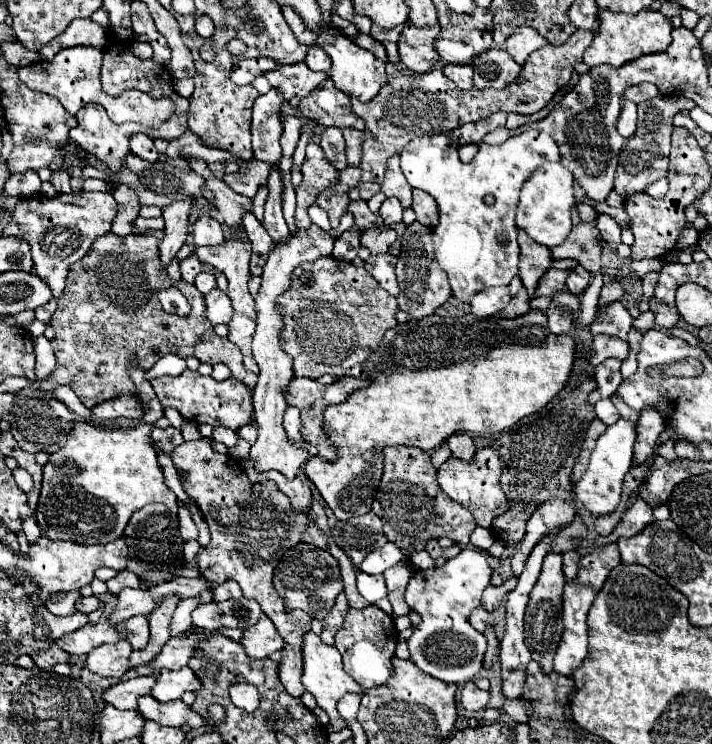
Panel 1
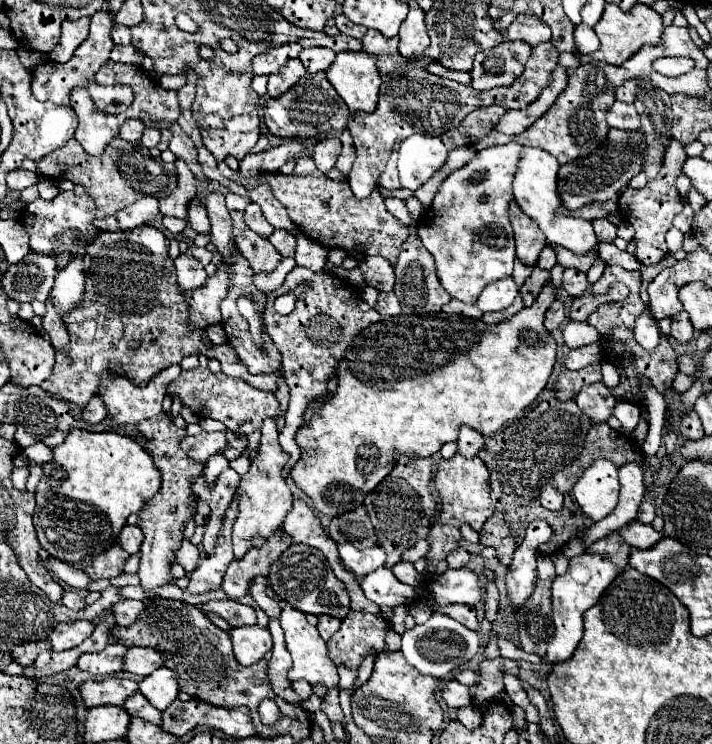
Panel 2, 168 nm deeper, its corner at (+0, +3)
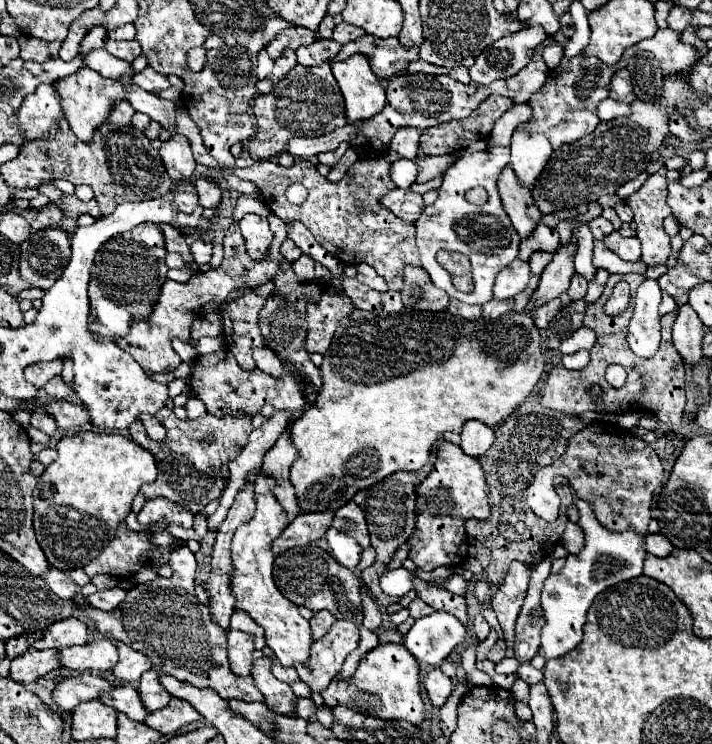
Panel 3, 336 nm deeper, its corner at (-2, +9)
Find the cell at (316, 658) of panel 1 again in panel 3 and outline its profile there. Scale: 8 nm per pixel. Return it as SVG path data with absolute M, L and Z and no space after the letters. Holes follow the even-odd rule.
M259 474L255 484L253 484L253 494L255 494L255 504L257 504L255 516L247 524L241 524L233 536L235 572L231 576L231 588L233 588L233 594L237 598L235 608L245 610L259 626L263 626L267 644L275 652L277 660L285 668L291 668L295 664L307 662L307 656L309 656L309 650L313 644L313 636L311 636L309 620L305 620L299 614L299 606L291 604L277 590L277 586L273 582L271 572L273 572L273 560L275 558L273 558L269 546L283 532L283 528L289 524L287 512L283 512L283 508L279 508L279 502L275 500L273 490L275 490L275 480Z

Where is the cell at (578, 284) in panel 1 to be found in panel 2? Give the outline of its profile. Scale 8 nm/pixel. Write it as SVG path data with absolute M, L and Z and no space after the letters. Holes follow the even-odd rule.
M567 268L563 274L563 288L569 296L581 296L589 290L589 282L587 282L587 274L579 272L575 268Z

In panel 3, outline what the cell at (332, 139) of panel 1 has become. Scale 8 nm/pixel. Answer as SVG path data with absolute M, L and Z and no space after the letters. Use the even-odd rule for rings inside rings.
M341 144L335 152L323 152L323 154L319 154L319 156L317 156L317 160L319 160L321 164L333 166L333 164L337 164L337 162L339 162L339 158L341 158L341 156L343 156L343 152L345 152L345 148L347 148L347 144Z

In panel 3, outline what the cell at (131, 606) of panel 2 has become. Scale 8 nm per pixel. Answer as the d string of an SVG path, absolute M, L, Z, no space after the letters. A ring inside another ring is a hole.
M109 588L105 592L95 592L93 596L87 598L87 602L93 608L99 608L99 610L113 610L113 608L117 608L125 600L125 596L127 596L125 590L121 590L121 588Z

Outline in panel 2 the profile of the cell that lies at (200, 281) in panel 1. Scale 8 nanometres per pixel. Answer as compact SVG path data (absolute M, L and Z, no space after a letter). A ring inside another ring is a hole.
M179 254L175 260L175 270L177 270L177 286L181 286L183 290L193 290L201 286L207 278L205 270L191 254Z

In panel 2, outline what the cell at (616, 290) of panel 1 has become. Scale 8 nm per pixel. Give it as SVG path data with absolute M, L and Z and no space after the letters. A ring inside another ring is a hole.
M585 292L583 296L575 298L571 302L571 310L569 310L569 320L577 320L577 322L583 322L587 320L587 316L597 310L597 306L601 304L601 298L603 296L593 296L591 292Z

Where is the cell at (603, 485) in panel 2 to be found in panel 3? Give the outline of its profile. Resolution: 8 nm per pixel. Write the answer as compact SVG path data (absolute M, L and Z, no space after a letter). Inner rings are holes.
M577 500L575 502L579 508L579 526L585 532L585 546L581 548L579 554L567 556L567 562L559 574L551 574L545 580L543 592L541 592L541 606L545 610L547 624L541 630L541 648L547 660L561 658L569 650L577 648L579 642L583 640L583 624L589 606L593 604L595 596L603 592L605 588L635 578L643 570L643 558L645 558L645 542L641 534L635 532L609 532L605 530L591 508L591 502Z

